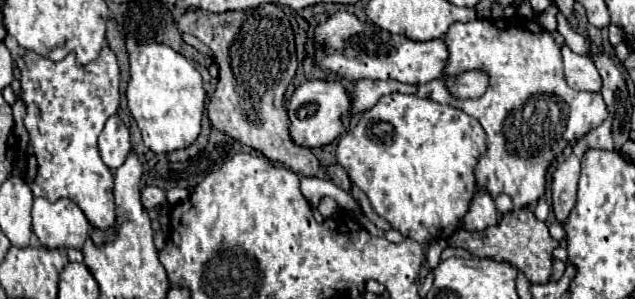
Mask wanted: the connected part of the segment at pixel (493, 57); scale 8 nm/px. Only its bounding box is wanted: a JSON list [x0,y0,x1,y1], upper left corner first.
[418,19,608,207]

